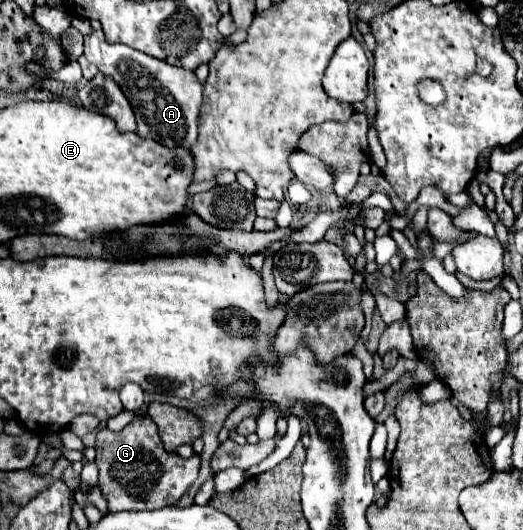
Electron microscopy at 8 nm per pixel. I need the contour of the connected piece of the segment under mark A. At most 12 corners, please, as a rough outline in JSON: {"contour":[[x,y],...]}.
{"contour":[[124,44],[84,56],[128,98],[138,136],[192,148],[202,84]]}

